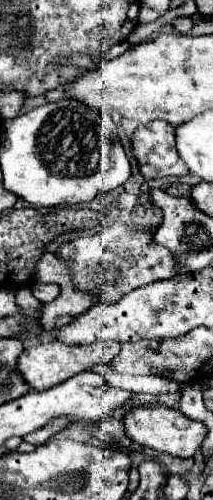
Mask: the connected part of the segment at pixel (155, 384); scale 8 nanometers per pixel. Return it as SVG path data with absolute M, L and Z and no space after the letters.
M111 372L105 376L105 380L115 386L129 392L149 392L149 394L165 394L165 392L179 392L181 386L173 380L159 378L159 376L129 376Z

